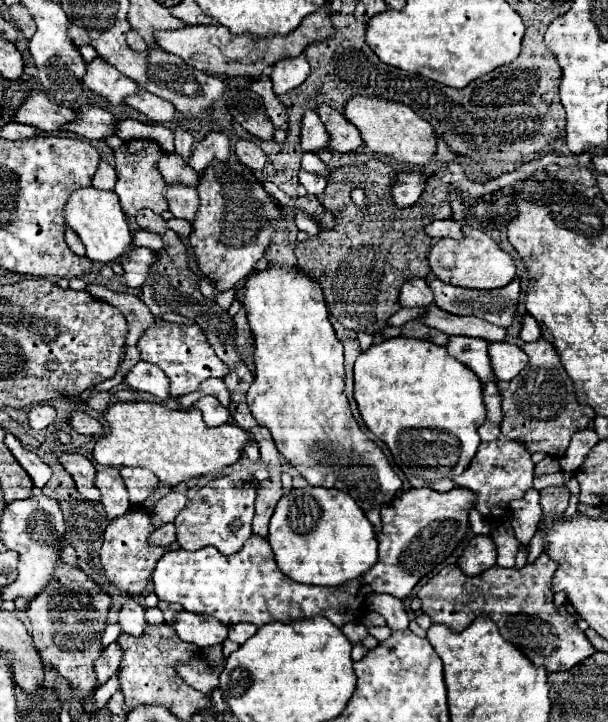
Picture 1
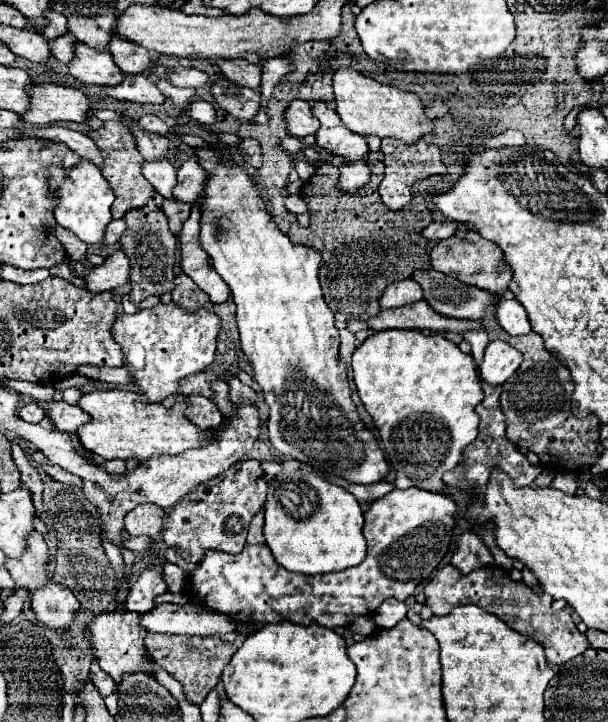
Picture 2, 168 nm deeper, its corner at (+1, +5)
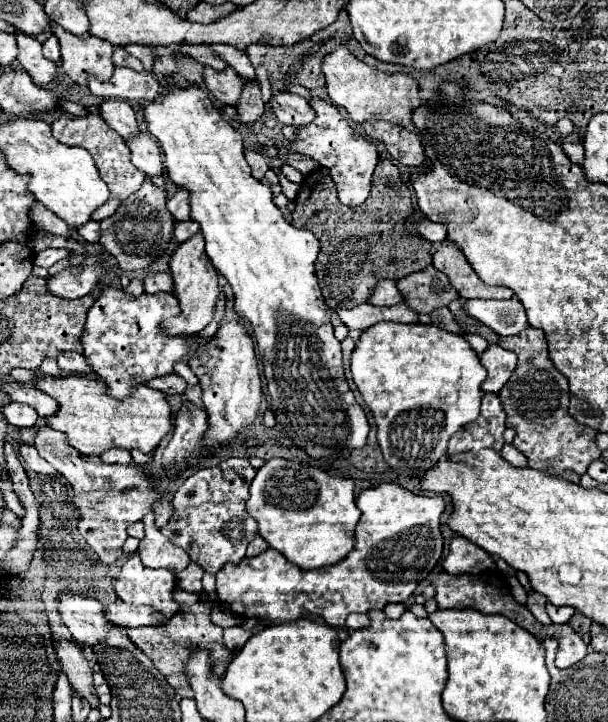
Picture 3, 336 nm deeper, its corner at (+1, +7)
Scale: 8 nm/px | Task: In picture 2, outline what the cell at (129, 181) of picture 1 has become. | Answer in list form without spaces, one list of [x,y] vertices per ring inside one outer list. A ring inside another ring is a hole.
[[[109,121],[99,131],[91,131],[89,137],[95,141],[95,145],[101,149],[101,153],[105,153],[105,163],[103,163],[101,171],[115,193],[115,203],[111,209],[115,219],[123,217],[129,209],[139,209],[155,199],[155,189],[147,183],[147,179],[141,173],[145,159],[143,159],[143,155],[139,155],[139,149],[135,147],[135,137],[131,137],[131,133],[125,125]]]

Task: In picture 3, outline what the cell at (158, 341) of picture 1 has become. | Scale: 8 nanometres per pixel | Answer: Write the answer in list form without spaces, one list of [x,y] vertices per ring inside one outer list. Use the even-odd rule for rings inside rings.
[[[103,287],[99,299],[87,313],[83,331],[83,357],[93,373],[103,379],[107,393],[123,399],[135,385],[173,373],[175,361],[189,361],[197,351],[189,351],[191,337],[171,337],[161,331],[163,317],[179,313],[179,301],[173,293],[127,295],[123,289]]]

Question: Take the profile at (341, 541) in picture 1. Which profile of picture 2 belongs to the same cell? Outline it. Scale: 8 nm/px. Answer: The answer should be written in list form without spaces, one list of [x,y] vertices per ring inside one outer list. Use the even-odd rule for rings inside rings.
[[[283,471],[269,479],[263,535],[275,561],[287,571],[317,575],[359,565],[367,555],[367,541],[361,529],[363,511],[343,487],[301,471]]]

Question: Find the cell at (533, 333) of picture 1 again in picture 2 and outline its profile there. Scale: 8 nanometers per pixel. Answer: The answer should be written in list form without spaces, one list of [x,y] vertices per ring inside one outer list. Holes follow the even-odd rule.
[[[501,299],[497,307],[497,321],[509,335],[527,335],[531,331],[531,323],[523,305],[517,299]]]

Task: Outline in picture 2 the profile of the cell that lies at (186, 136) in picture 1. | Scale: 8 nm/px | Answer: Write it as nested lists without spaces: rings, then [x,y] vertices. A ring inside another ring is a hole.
[[[157,81],[157,87],[165,95],[165,109],[171,119],[177,119],[189,105],[195,95],[195,89],[177,89],[169,81]]]

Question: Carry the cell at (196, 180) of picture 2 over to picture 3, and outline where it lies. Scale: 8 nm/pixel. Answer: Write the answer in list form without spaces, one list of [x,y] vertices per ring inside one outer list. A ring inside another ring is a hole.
[[[177,189],[175,197],[167,201],[167,209],[173,215],[175,223],[181,223],[181,221],[189,219],[189,199],[187,199],[185,189]]]

